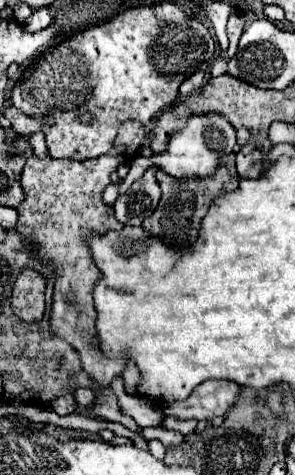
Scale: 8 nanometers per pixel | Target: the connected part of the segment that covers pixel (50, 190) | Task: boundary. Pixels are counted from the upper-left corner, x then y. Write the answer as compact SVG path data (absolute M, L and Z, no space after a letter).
M125 123L111 147L109 153L97 159L85 161L71 161L71 159L53 159L53 157L29 157L23 167L21 187L25 191L23 205L17 207L19 221L17 231L23 237L31 237L39 243L39 255L43 259L51 259L57 263L57 281L55 281L55 295L53 295L53 309L51 309L51 333L65 339L79 355L83 371L99 385L91 405L91 413L103 417L107 421L123 423L125 427L139 433L139 425L129 417L123 415L117 403L117 395L111 389L111 381L115 375L123 373L127 359L121 357L107 357L103 355L99 341L97 341L97 311L93 307L93 287L103 277L99 267L93 261L91 247L87 239L95 235L103 235L107 231L121 231L123 225L113 217L113 207L103 205L101 193L111 183L111 175L117 171L119 165L127 163L125 153L139 153L145 141L145 131L137 123Z

